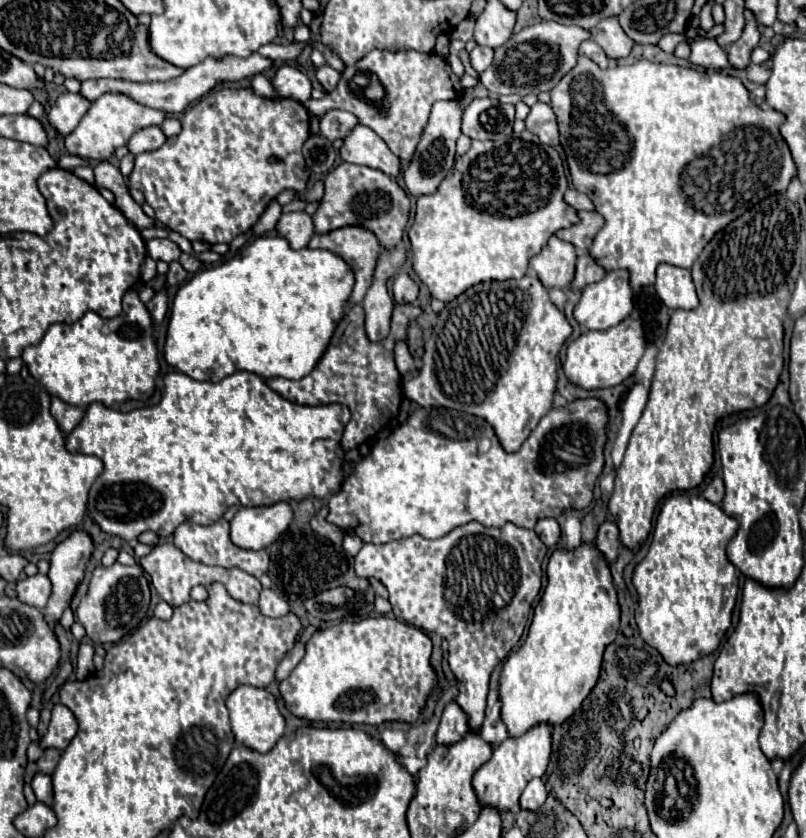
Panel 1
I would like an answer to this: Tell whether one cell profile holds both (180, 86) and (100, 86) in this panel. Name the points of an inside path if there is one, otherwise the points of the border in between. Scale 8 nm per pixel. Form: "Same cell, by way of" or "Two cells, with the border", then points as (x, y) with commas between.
Same cell, by way of (141, 92)

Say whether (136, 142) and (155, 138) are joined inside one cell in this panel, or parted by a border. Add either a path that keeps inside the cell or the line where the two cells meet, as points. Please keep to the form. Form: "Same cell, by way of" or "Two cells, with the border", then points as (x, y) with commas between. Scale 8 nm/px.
Same cell, by way of (154, 132)

